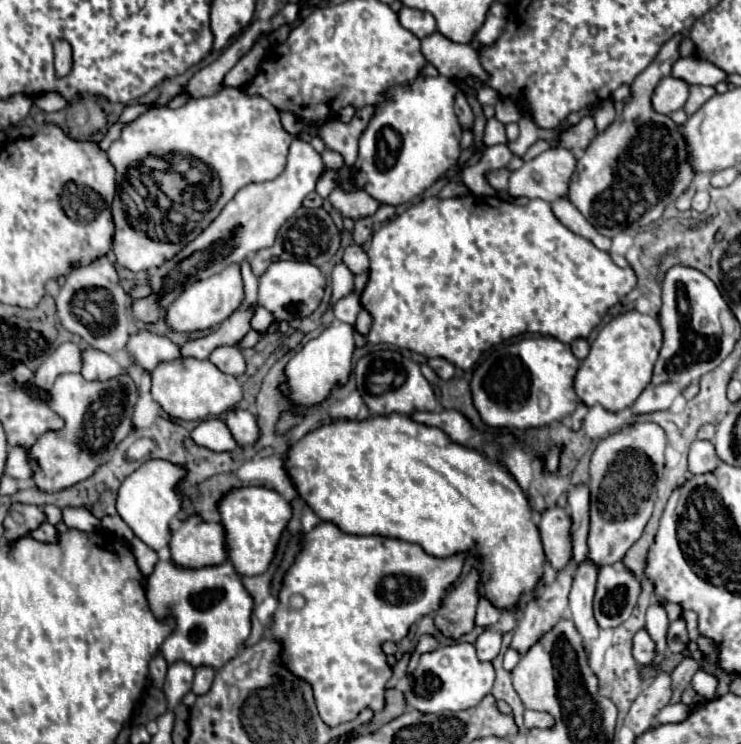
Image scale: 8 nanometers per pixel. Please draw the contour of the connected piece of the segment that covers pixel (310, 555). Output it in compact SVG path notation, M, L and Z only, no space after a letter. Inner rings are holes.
M321 522L317 528L313 528L311 532L305 534L305 550L297 556L295 564L289 568L289 572L285 574L285 580L283 580L283 588L279 592L279 610L275 614L275 620L273 620L273 636L283 644L283 662L287 664L287 668L299 676L299 678L305 678L307 682L311 682L313 686L313 692L315 692L315 702L317 702L317 708L319 708L319 716L321 720L327 724L327 726L339 726L343 722L349 722L353 720L363 708L371 708L371 710L381 710L383 704L385 704L385 684L387 680L391 678L391 668L385 660L385 654L381 650L381 644L385 640L401 640L409 626L415 622L415 618L419 616L425 616L425 614L431 614L431 612L437 612L441 608L441 602L445 598L445 594L449 592L449 588L455 584L455 580L461 576L461 570L463 570L463 562L467 560L467 552L461 552L461 554L453 554L449 558L435 558L435 556L429 556L425 554L425 550L417 544L407 544L407 542L401 542L401 540L391 540L391 538L383 538L383 536L353 536L353 534L345 534L341 532L333 522ZM291 596L303 596L305 598L305 604L299 608L299 610L293 610L291 604L289 604L289 598Z

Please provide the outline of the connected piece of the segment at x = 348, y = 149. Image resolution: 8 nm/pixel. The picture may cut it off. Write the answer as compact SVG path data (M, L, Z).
M365 106L361 110L355 112L353 120L349 124L343 124L341 120L331 120L325 122L319 130L319 136L325 144L327 150L335 150L343 156L347 166L353 166L355 158L357 158L357 142L359 136L363 134L365 126L369 124L369 120L373 118L373 114L377 112L375 106Z

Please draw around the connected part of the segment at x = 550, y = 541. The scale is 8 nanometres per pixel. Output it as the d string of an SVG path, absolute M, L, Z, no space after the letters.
M549 508L541 514L539 534L543 542L545 560L553 570L561 570L571 560L569 526L569 514L563 508Z

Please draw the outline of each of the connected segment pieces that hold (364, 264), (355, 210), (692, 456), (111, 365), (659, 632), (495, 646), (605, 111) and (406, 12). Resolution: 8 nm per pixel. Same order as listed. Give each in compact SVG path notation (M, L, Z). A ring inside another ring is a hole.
M347 246L345 252L343 252L343 262L347 264L347 268L353 272L353 274L361 274L369 268L369 258L365 254L365 250L361 246Z
M335 188L329 198L327 198L335 210L343 216L343 218L351 218L351 220L361 220L361 218L369 218L375 214L375 210L382 204L373 200L369 194L365 194L363 190L343 190L343 188Z
M695 440L689 448L689 470L693 474L713 472L719 466L719 458L709 440Z
M85 346L81 350L81 376L85 380L107 380L125 372L109 354Z
M653 604L647 610L647 624L645 624L645 630L649 632L649 636L653 638L653 642L657 646L657 658L653 658L651 666L659 666L665 658L667 628L669 628L669 620L667 620L667 614L665 614L665 606L663 604Z
M485 628L479 634L479 638L475 642L475 648L477 648L479 660L493 660L499 654L499 648L501 648L501 632Z
M605 100L605 102L603 102L603 108L599 108L599 114L595 116L597 132L603 132L613 120L615 120L615 106L613 106L611 100Z
M407 6L401 8L399 22L401 22L403 28L411 30L417 38L425 38L425 36L435 32L435 22L433 22L431 14L425 14L421 10L413 10L413 8L407 8Z

